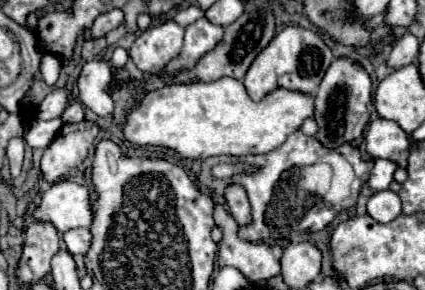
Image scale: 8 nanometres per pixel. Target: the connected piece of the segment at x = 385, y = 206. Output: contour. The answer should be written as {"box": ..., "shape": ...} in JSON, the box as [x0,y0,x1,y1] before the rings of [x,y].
{"box":[368,190,402,222],"shape":[[[382,190],[370,196],[368,204],[368,214],[376,220],[376,222],[392,222],[396,216],[400,216],[402,204],[396,192],[392,190]]]}

